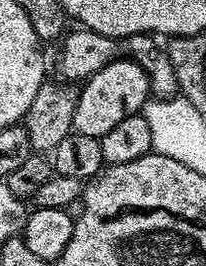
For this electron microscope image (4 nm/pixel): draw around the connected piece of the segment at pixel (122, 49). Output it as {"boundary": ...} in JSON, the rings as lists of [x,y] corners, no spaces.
{"boundary":[[[78,26],[73,30],[70,30],[59,43],[61,48],[57,51],[58,80],[77,85],[99,69],[103,69],[103,65],[107,65],[112,59],[128,57],[135,60],[147,73],[149,90],[156,98],[168,99],[178,94],[175,70],[172,69],[166,52],[161,47],[157,48],[158,40],[154,36],[129,35],[126,39],[109,39],[106,35],[88,31],[86,27]]]}

